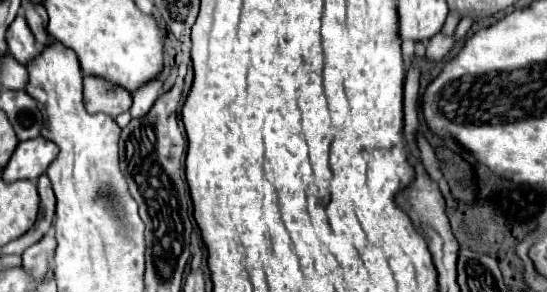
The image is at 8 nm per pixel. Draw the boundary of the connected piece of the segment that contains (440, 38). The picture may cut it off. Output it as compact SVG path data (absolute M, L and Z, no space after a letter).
M440 31L440 33L436 33L436 35L430 39L430 43L428 43L428 47L426 47L426 57L428 57L430 61L438 61L438 59L442 59L442 57L452 49L452 45L454 45L454 35L444 35L444 33Z

